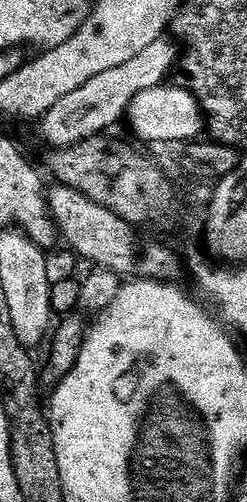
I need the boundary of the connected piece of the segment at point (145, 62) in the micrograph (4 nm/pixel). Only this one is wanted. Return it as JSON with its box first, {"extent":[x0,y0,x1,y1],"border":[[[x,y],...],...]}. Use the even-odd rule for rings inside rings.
{"extent":[40,36,179,149],"border":[[[168,36],[160,37],[151,47],[145,48],[139,55],[134,55],[128,63],[119,63],[119,67],[111,67],[111,71],[103,71],[95,75],[79,87],[79,91],[71,91],[71,95],[63,95],[51,111],[40,118],[41,137],[53,149],[66,149],[86,141],[91,137],[104,134],[117,120],[124,118],[129,105],[139,95],[139,91],[151,91],[151,87],[166,84],[168,75],[179,61],[179,49]]]}

